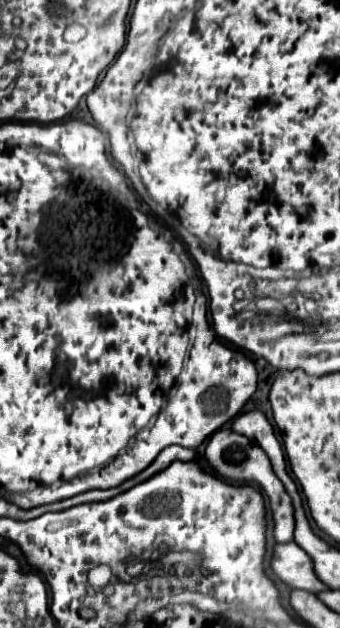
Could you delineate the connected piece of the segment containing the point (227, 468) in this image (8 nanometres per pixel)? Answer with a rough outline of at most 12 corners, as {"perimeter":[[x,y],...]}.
{"perimeter":[[230,428],[206,460],[228,480],[268,496],[276,542],[294,536],[294,508],[262,448]]}

